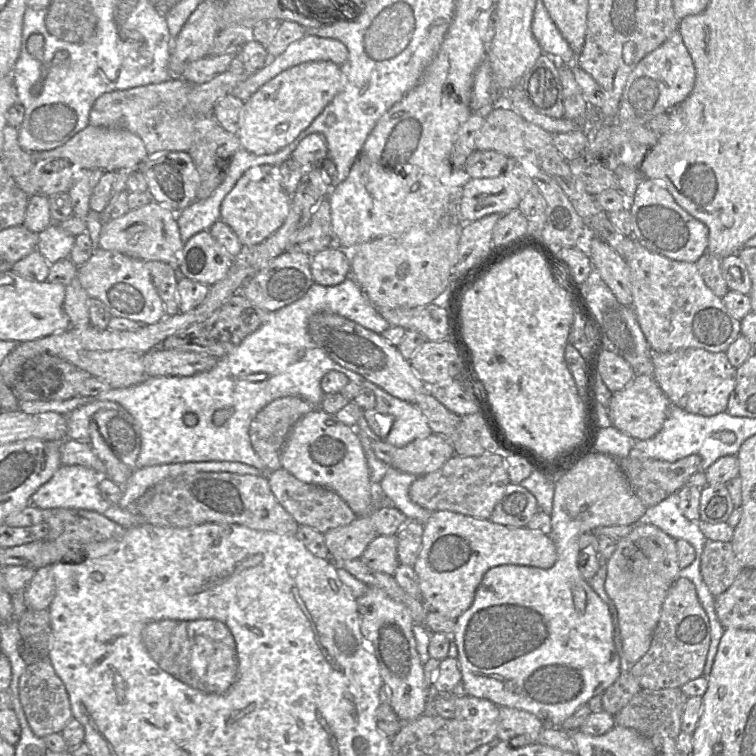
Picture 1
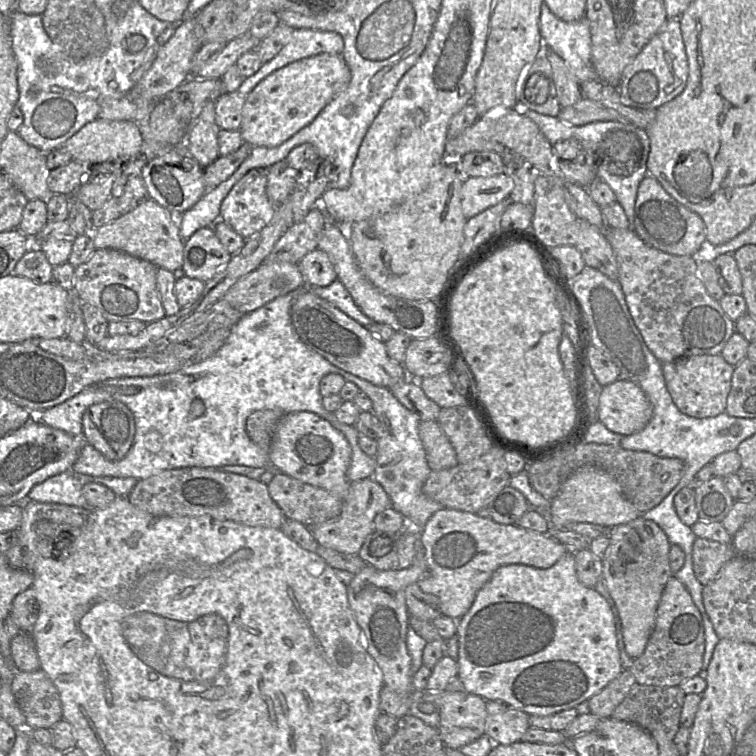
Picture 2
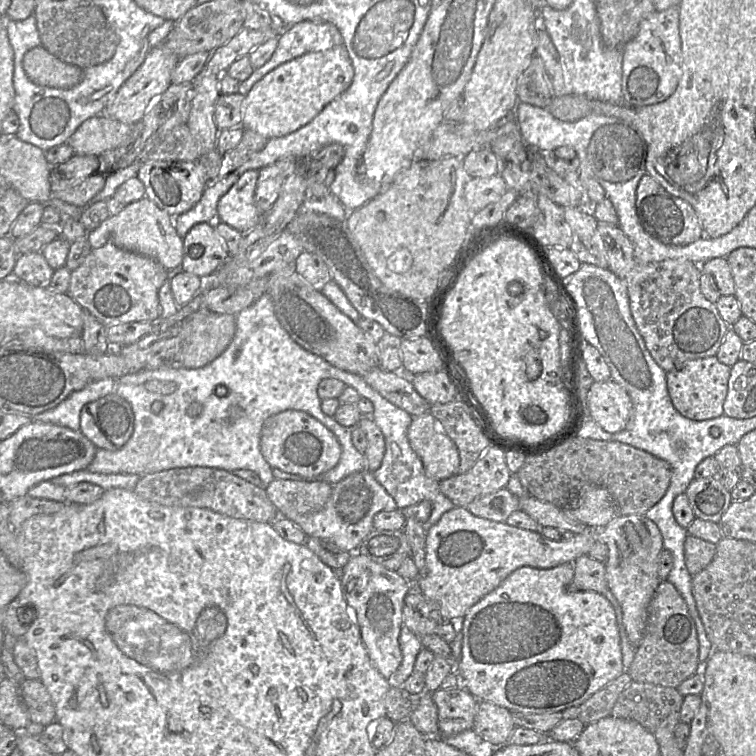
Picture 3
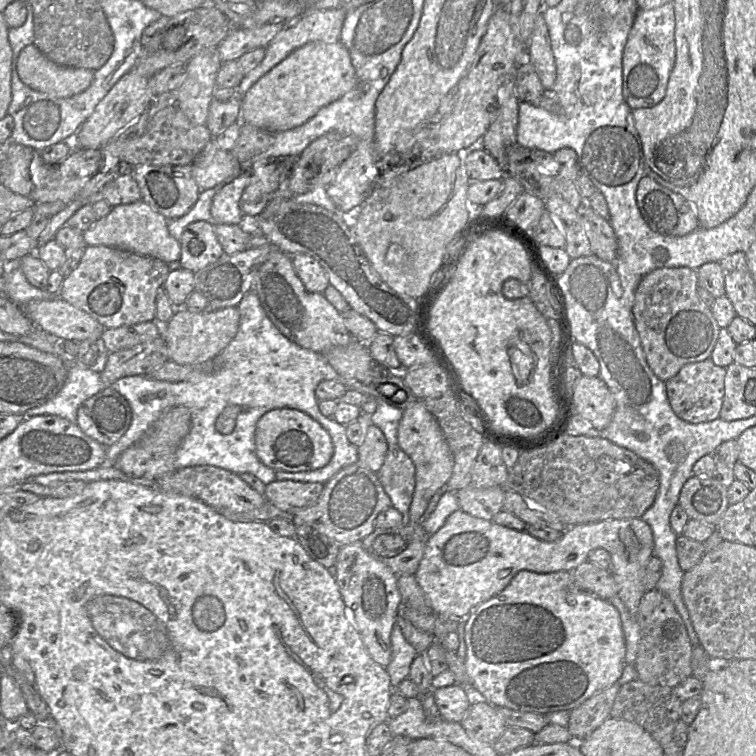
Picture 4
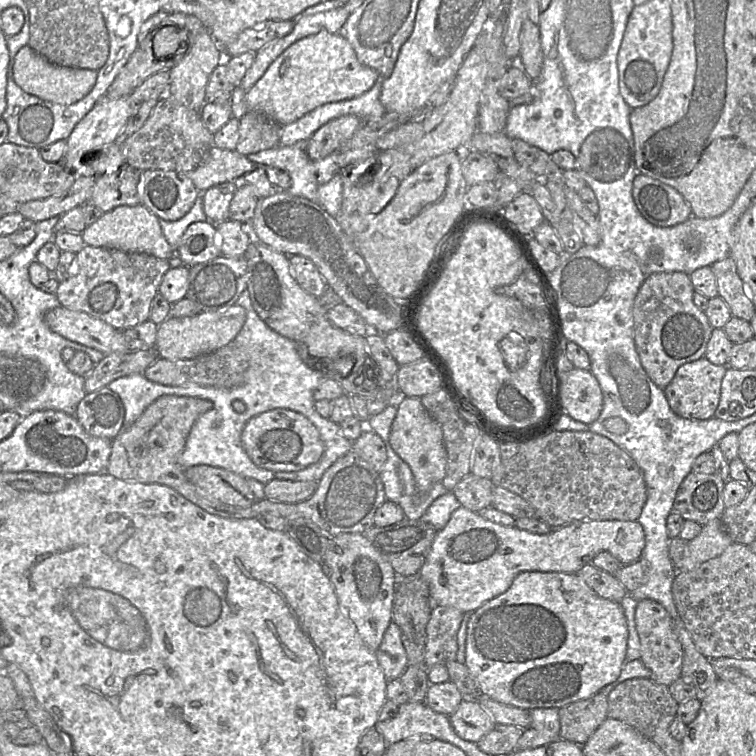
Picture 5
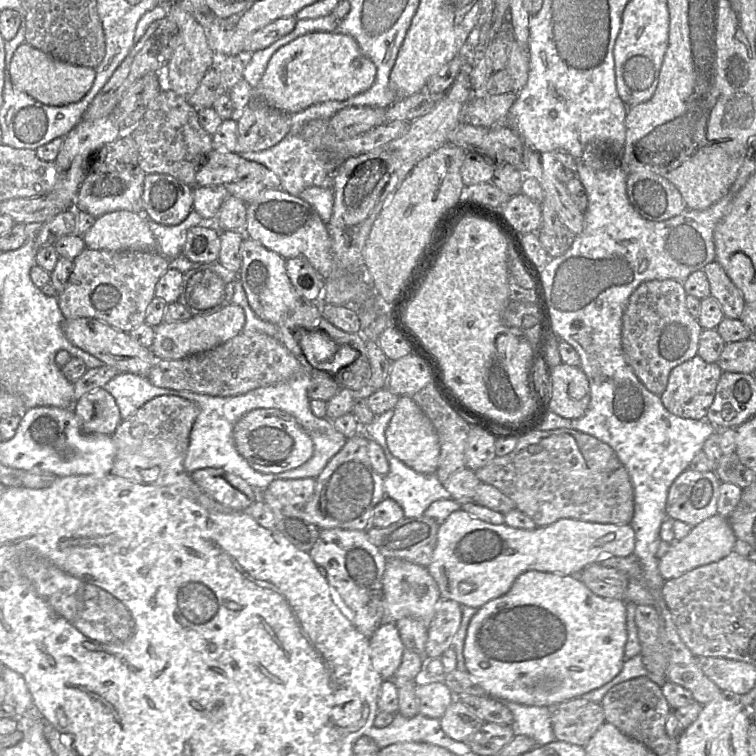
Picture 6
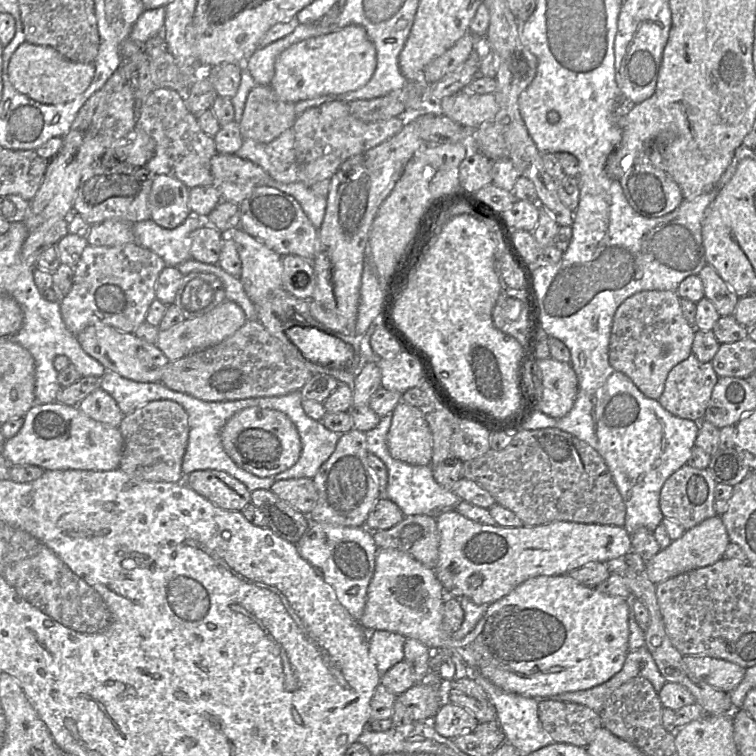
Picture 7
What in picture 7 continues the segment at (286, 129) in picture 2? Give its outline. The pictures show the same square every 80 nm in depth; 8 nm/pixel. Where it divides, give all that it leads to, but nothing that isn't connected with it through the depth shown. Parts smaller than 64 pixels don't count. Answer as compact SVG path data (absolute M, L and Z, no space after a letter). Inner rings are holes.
M351 24L337 31L310 37L291 45L275 61L275 73L269 84L283 101L297 103L325 95L339 95L366 85L376 69L376 49L362 26Z

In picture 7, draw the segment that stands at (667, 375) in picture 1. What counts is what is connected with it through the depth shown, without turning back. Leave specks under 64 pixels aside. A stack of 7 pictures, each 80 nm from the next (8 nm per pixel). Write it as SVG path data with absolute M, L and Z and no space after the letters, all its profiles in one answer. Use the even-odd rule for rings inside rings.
M692 353L687 359L670 370L666 378L664 391L657 400L672 415L700 422L704 420L712 390L718 379L719 377L715 373L711 362L700 362Z

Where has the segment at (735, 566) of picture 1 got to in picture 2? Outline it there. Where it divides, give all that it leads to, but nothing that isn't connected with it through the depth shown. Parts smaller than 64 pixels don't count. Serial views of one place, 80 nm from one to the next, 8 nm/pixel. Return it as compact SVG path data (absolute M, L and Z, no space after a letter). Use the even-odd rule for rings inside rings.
M697 537L693 544L693 570L703 585L714 580L723 565L735 556L732 544Z

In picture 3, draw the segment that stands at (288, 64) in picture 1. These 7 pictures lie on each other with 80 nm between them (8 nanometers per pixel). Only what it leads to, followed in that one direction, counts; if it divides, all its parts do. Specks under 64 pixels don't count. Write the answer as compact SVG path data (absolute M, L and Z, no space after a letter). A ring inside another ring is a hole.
M306 20L284 27L272 57L243 82L238 92L246 96L252 86L277 66L308 52L325 51L343 45L342 35L330 22Z

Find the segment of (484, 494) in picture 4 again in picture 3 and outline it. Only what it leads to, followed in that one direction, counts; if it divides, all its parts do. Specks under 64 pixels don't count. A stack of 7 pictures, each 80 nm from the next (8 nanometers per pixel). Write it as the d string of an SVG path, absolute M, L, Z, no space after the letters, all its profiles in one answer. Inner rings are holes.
M506 487L475 499L467 507L473 515L495 522L505 522L519 508L519 498Z

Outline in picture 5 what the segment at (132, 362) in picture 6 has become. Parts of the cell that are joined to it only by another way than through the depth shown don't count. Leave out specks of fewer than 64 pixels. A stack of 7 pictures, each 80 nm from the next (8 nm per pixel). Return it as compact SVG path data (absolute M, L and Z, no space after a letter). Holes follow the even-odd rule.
M60 305L47 311L44 321L57 334L98 350L105 356L132 351L125 340L123 331L85 312L73 311Z

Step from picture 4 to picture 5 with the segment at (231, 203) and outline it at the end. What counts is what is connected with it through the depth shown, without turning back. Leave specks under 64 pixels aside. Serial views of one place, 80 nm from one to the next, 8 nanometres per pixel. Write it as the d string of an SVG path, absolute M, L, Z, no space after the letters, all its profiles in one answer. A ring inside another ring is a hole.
M224 182L201 192L207 219L214 224L229 219L230 202L240 182Z

